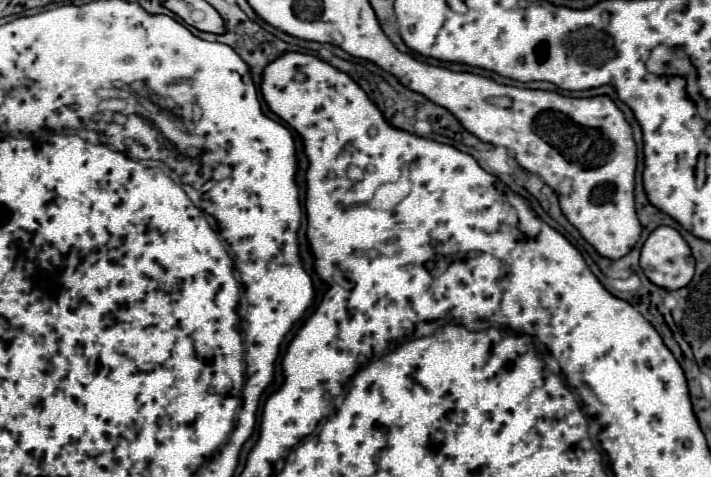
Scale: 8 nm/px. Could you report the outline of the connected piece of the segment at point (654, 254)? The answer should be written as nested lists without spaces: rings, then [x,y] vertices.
[[[658,227],[642,245],[640,267],[662,289],[686,287],[694,275],[694,259],[688,243],[672,227]]]

